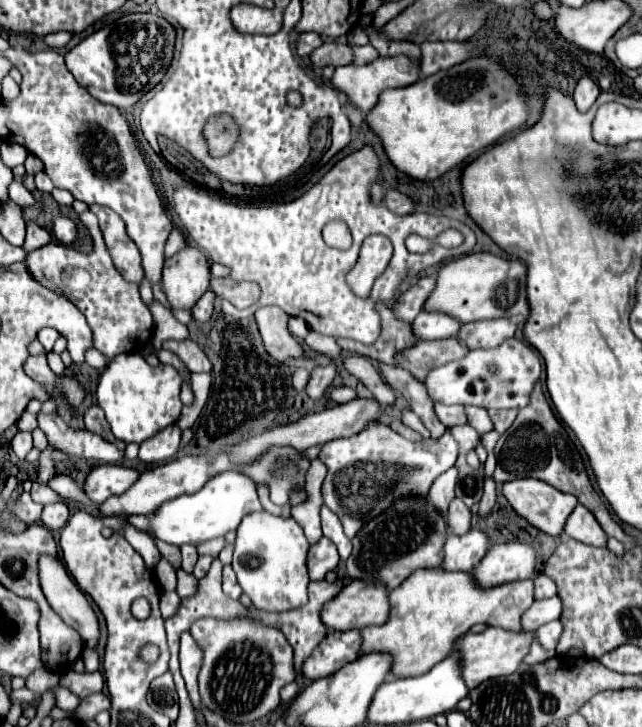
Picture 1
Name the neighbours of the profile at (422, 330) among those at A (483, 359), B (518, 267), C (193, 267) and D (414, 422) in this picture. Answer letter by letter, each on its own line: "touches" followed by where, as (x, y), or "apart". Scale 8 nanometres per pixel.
A: apart
B: touches (444, 314)
C: apart
D: apart

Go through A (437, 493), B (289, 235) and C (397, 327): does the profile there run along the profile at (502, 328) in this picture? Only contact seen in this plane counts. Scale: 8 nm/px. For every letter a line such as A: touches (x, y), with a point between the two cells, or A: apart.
A: apart
B: apart
C: apart

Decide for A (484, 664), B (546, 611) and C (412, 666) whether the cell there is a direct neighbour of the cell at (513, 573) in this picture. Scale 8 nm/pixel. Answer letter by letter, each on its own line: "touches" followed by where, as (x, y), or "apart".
A: apart
B: apart
C: touches (498, 585)

